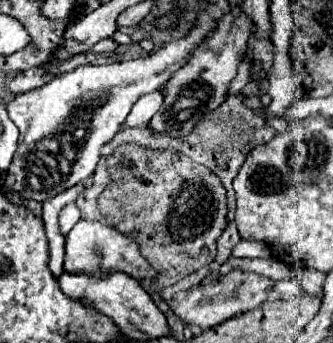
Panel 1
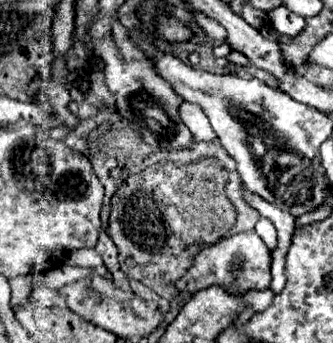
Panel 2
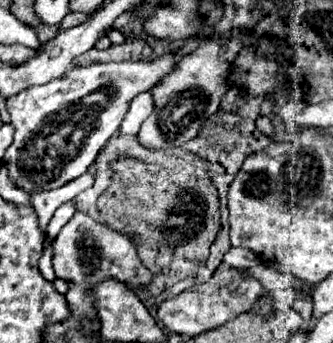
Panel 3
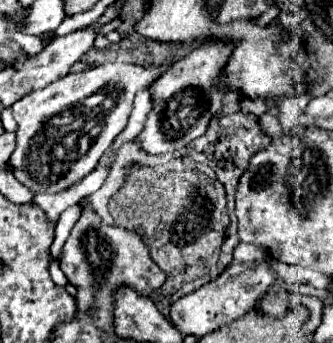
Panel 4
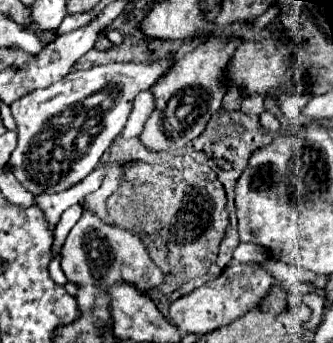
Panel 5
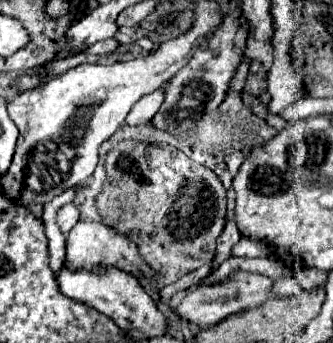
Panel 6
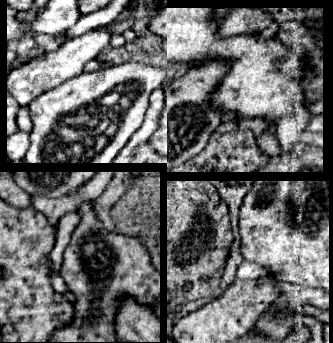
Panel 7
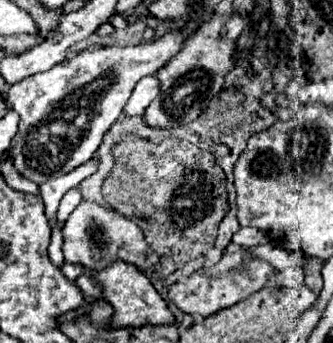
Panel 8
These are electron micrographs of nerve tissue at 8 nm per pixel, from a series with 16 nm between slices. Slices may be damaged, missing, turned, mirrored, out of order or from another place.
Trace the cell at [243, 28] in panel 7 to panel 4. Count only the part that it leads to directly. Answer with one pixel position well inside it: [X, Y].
[239, 5]

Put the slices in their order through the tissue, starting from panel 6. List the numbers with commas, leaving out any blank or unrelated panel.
6, 1, 2, 8, 3, 5, 4, 7

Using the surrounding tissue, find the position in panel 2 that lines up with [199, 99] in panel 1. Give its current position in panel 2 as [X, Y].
[141, 108]

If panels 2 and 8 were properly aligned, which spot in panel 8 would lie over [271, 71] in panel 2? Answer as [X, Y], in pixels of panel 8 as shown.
[70, 41]

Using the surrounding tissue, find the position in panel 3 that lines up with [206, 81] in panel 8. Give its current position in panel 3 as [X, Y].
[203, 99]

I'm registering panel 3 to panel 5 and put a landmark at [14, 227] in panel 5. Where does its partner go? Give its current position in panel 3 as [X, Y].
[6, 222]

